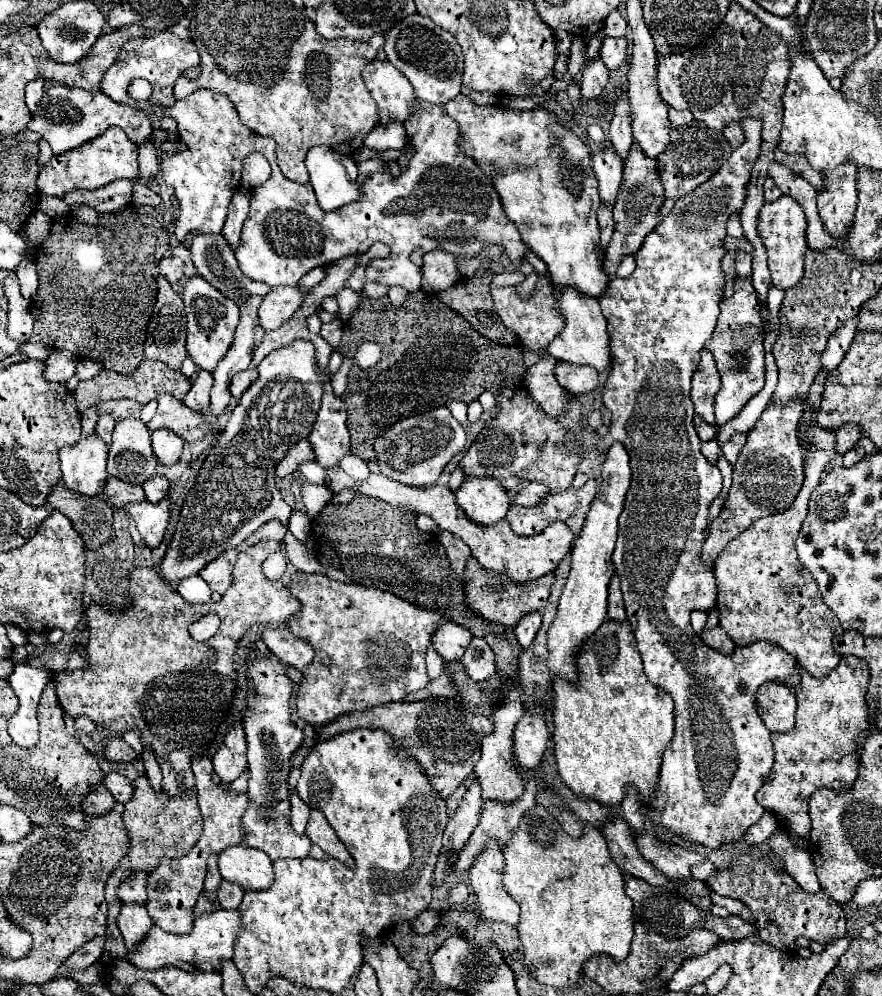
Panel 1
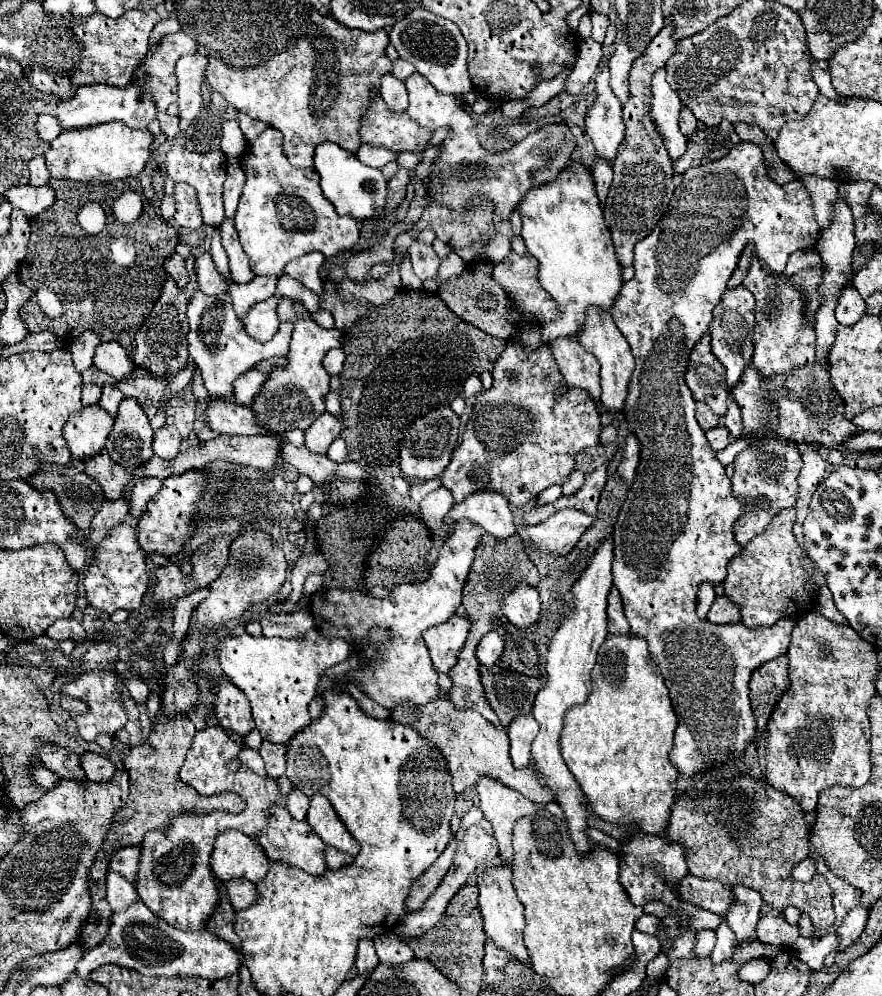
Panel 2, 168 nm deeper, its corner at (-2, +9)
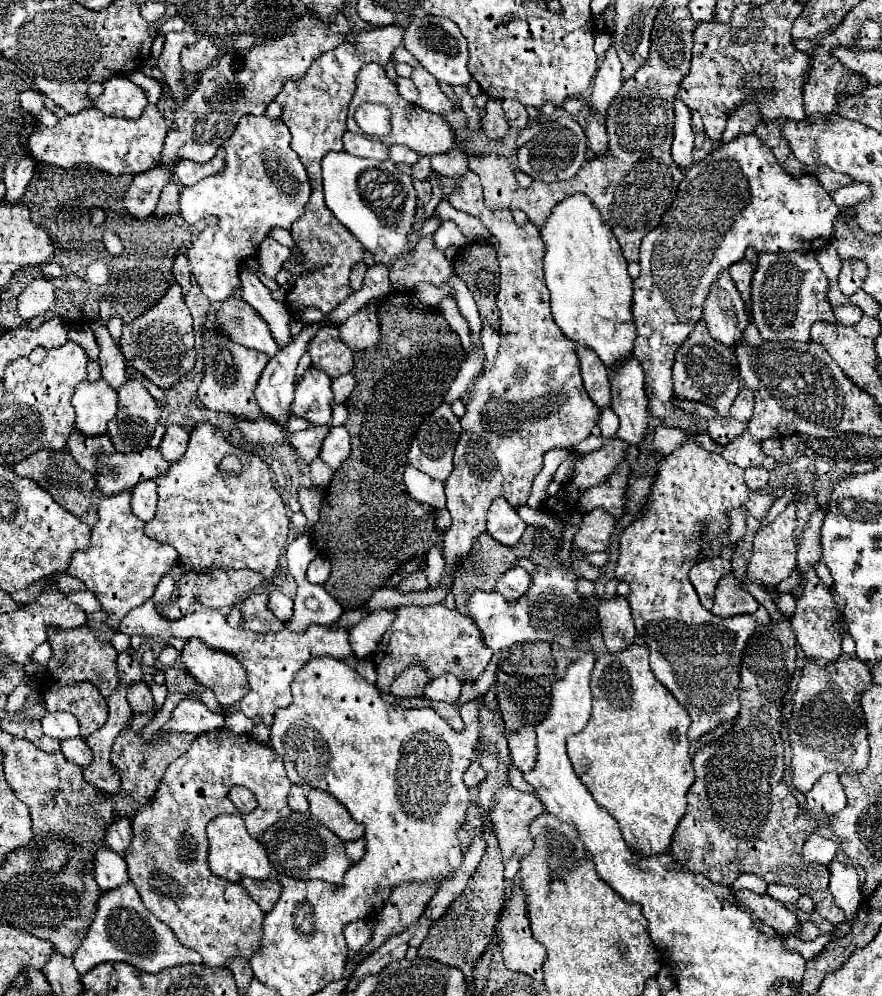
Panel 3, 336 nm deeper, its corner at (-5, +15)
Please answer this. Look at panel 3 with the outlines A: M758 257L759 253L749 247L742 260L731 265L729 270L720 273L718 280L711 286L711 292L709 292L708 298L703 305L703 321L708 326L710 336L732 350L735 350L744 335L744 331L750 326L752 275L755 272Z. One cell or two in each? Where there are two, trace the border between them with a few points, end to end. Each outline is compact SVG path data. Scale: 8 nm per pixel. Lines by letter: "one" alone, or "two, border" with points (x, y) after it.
A: two, border (729, 270), (728, 274), (734, 281), (735, 287), (741, 294), (743, 303), (748, 311)

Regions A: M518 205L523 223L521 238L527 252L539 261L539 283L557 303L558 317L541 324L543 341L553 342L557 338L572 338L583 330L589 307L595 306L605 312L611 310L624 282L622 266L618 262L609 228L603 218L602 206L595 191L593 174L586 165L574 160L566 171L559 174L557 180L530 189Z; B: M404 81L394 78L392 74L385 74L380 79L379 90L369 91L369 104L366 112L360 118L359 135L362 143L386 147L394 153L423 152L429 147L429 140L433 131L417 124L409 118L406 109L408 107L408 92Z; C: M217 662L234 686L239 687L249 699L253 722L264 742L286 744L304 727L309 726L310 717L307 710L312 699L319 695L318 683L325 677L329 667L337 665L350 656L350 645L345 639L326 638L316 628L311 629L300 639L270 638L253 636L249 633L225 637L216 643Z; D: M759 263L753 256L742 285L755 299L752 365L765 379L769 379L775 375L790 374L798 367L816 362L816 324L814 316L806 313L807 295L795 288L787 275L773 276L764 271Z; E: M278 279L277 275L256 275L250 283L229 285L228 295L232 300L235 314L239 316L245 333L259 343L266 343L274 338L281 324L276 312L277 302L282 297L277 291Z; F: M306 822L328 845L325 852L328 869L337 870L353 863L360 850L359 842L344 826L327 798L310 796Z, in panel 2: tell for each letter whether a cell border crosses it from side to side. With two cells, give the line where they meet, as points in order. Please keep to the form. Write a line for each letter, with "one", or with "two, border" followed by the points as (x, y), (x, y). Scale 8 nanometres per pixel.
A: one
B: two, border (378, 90), (384, 103), (391, 110), (404, 112)
C: one
D: one
E: two, border (277, 293), (256, 302), (241, 320)
F: two, border (328, 846), (334, 846), (354, 857)

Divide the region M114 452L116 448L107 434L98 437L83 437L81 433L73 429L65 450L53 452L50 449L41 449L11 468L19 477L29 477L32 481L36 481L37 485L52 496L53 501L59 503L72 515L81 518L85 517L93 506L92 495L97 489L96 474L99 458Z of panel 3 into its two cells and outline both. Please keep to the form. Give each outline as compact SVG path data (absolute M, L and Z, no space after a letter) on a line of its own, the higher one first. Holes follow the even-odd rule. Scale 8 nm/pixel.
M74 429L71 437L68 438L65 450L71 453L81 469L95 474L98 472L99 458L116 452L116 448L107 434L98 437L83 437Z
M41 449L11 468L19 477L29 477L32 481L36 481L37 485L52 496L53 501L78 518L85 517L93 506L92 495L97 489L96 474L81 469L67 450L53 452L50 449Z

